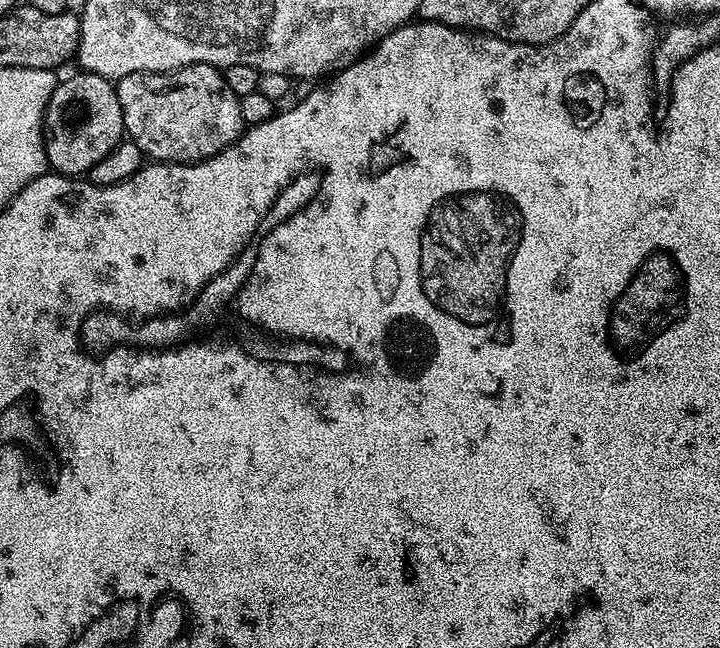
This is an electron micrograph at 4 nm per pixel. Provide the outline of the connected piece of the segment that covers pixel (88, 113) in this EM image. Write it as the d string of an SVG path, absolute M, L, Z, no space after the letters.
M77 71L77 76L68 76L59 81L54 94L44 111L44 149L48 159L48 167L53 173L73 178L83 177L94 166L94 162L106 158L114 146L125 139L124 119L120 103L116 97L113 81L93 72Z

